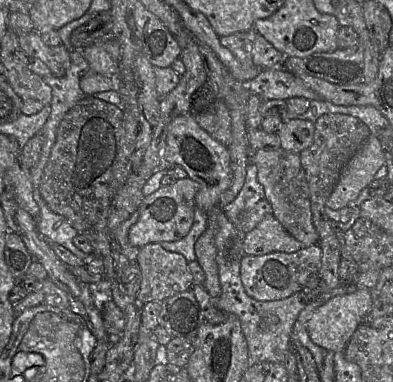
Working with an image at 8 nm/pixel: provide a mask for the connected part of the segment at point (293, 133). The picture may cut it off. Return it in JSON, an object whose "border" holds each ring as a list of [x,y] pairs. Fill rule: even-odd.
{"border":[[[300,118],[283,121],[277,131],[281,148],[294,153],[308,148],[313,142],[314,123]]]}

